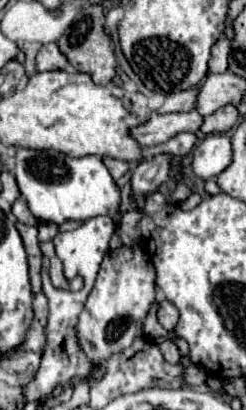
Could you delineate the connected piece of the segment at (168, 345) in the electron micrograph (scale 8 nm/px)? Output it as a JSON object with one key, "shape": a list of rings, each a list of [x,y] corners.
{"shape":[[[167,339],[165,343],[159,345],[159,349],[161,349],[161,353],[163,353],[163,357],[165,357],[167,363],[173,363],[173,365],[181,363],[181,353],[179,353],[179,349],[177,349],[177,345],[173,341]]]}

